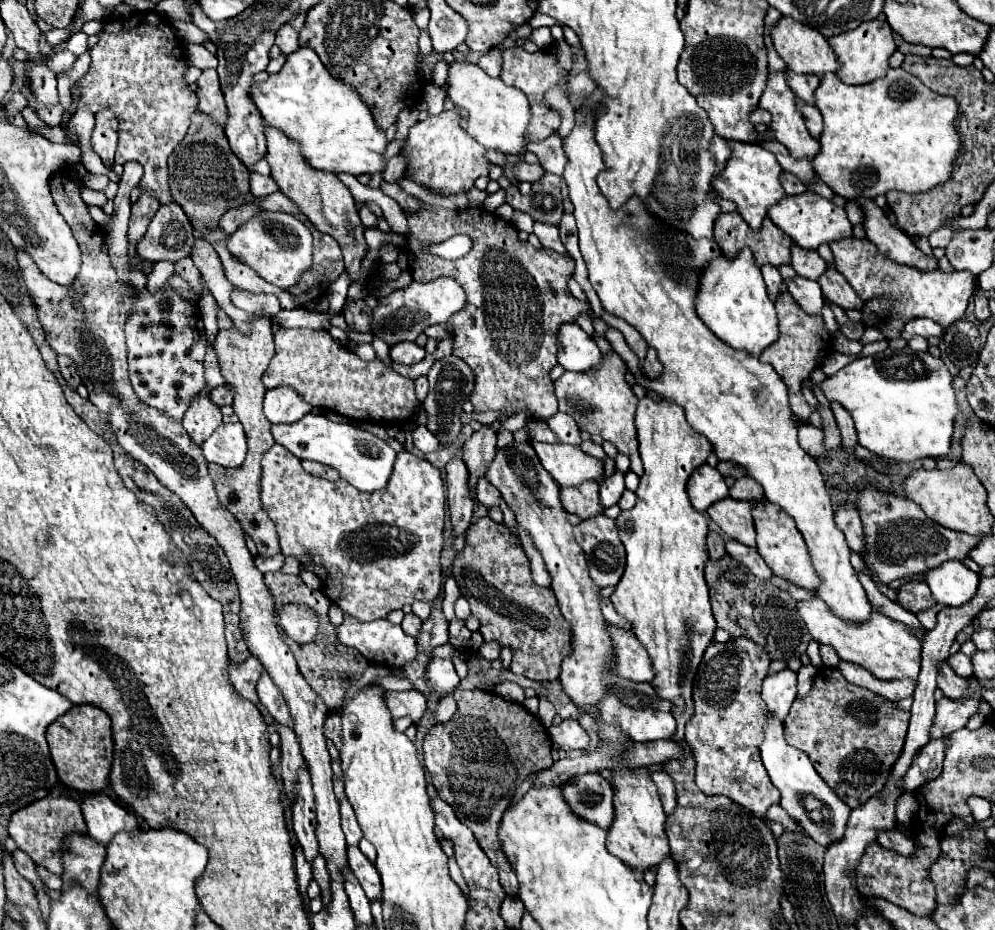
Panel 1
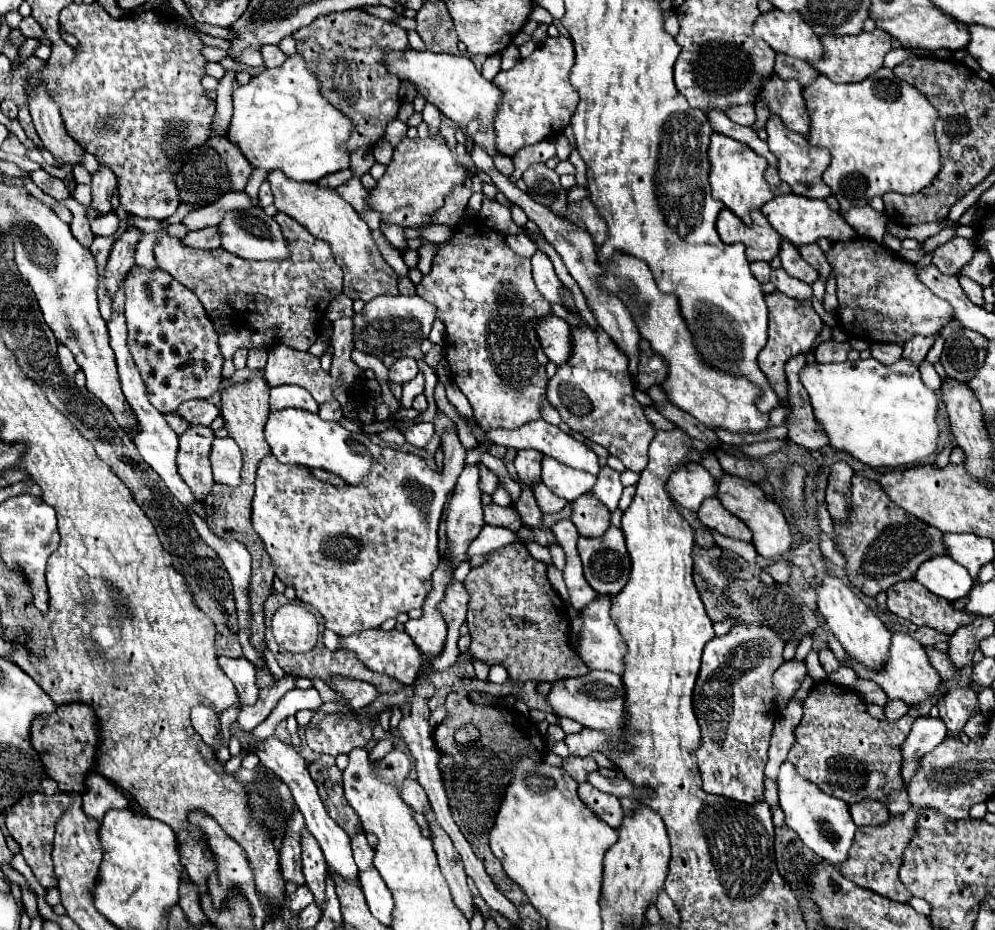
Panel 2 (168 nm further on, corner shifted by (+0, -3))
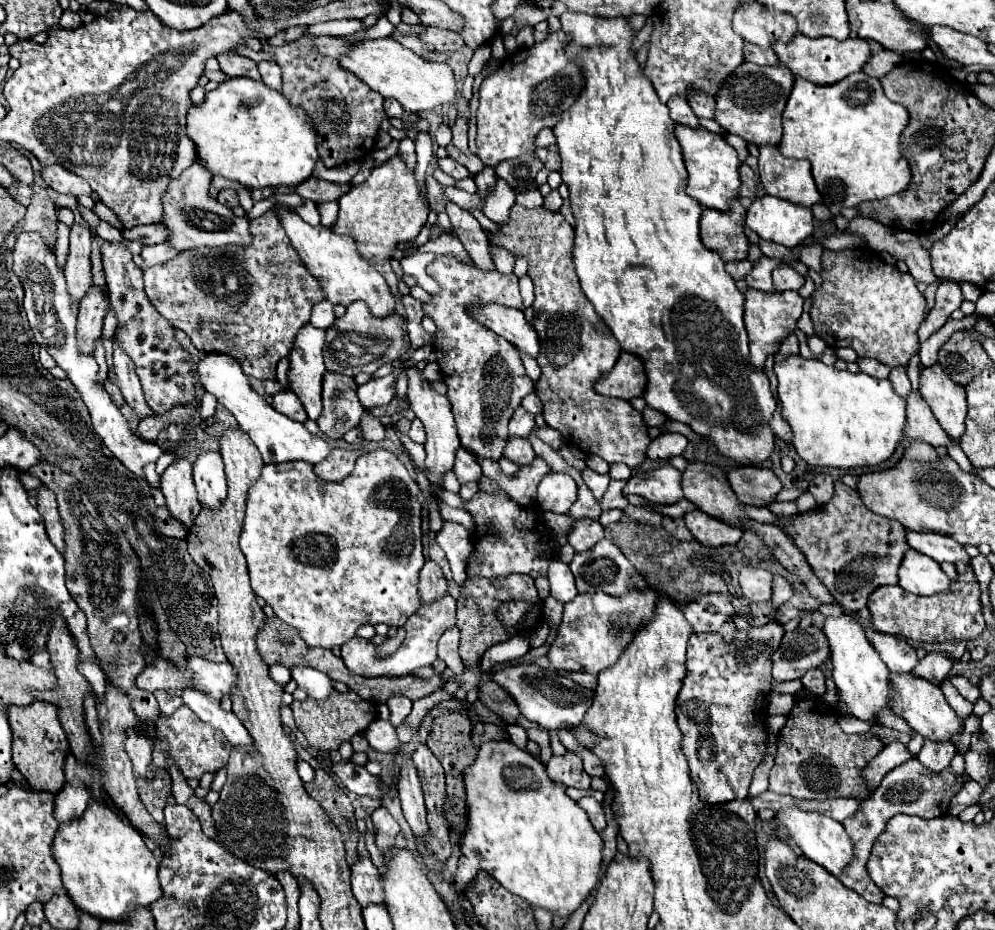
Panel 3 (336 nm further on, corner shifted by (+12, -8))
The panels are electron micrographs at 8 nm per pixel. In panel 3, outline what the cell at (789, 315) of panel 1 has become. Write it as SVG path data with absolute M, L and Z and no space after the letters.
M748 288L744 292L744 324L750 340L750 362L762 370L768 354L776 354L776 340L784 340L788 334L794 334L796 320L802 314L802 296L798 292L758 292Z

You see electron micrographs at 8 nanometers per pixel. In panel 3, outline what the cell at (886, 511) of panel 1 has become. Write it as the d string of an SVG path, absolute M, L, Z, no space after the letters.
M836 482L836 492L828 504L818 506L816 510L810 510L804 514L796 514L790 522L780 524L780 528L786 532L786 536L792 538L792 542L798 546L798 550L804 554L806 562L810 564L812 572L822 580L822 584L826 584L834 600L846 610L862 610L866 606L870 592L874 592L878 586L898 584L898 566L902 562L902 556L908 550L906 536L904 536L906 528L896 520L870 512L862 504L858 492L848 488L842 482Z

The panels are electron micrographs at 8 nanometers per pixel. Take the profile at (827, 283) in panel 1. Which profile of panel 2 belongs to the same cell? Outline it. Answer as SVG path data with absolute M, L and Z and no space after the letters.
M814 243L814 245L810 245L810 247L800 247L798 251L800 251L800 255L802 255L810 265L814 265L814 267L818 269L818 273L820 273L820 277L822 277L822 279L828 279L828 277L830 277L832 267L828 265L826 255L822 253L822 249L820 249L816 243Z

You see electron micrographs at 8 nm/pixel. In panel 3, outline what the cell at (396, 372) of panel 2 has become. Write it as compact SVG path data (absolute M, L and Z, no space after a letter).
M386 376L386 378L376 378L376 380L370 380L366 384L362 384L358 388L358 398L360 398L360 404L370 410L370 408L376 408L376 406L384 406L388 404L392 398L394 398L394 376Z

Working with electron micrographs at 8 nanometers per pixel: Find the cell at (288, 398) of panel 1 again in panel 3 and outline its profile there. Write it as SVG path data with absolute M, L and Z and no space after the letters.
M282 390L278 394L274 394L274 402L272 406L282 412L284 416L296 420L296 422L306 422L308 416L306 416L306 410L302 406L302 402L298 400L298 396L292 392L292 390Z

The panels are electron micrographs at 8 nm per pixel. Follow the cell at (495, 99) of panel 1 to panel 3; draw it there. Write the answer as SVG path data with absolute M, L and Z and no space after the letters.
M392 38L356 42L348 54L340 56L340 66L352 72L380 96L398 100L408 112L422 112L436 106L454 104L454 72L450 66L426 62Z

